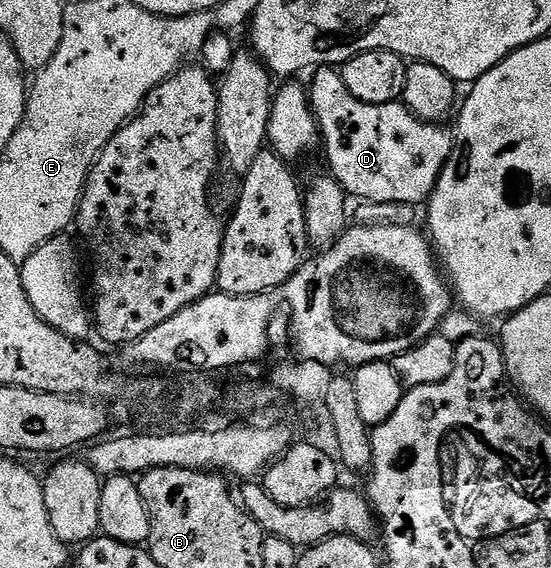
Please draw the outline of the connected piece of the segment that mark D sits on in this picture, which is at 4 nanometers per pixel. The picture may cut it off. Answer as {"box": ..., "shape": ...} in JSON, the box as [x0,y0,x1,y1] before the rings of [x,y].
{"box":[310,66,453,205],"shape":[[[325,66],[315,73],[310,86],[310,103],[316,123],[320,126],[322,152],[328,155],[331,175],[335,176],[340,187],[349,197],[369,200],[372,204],[420,204],[423,205],[432,195],[434,186],[452,153],[453,133],[444,126],[420,126],[408,128],[408,124],[387,107],[379,104],[363,104],[346,90],[339,71]]]}

